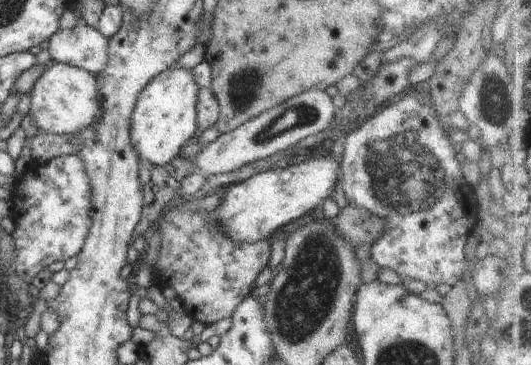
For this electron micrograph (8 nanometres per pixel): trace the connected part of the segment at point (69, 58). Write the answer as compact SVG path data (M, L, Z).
M79 22L72 29L59 30L49 40L51 60L83 69L93 76L107 64L108 39L93 27Z

